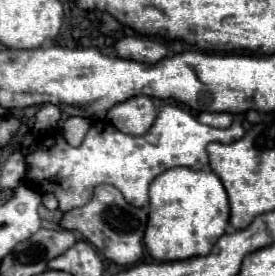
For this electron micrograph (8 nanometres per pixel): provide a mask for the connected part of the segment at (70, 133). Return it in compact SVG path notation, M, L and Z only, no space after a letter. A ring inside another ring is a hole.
M70 117L70 119L66 119L66 121L62 123L60 133L62 133L62 137L66 139L68 145L78 147L78 145L82 143L84 135L88 133L88 129L90 129L90 121L88 121L88 119L82 119L82 117Z

